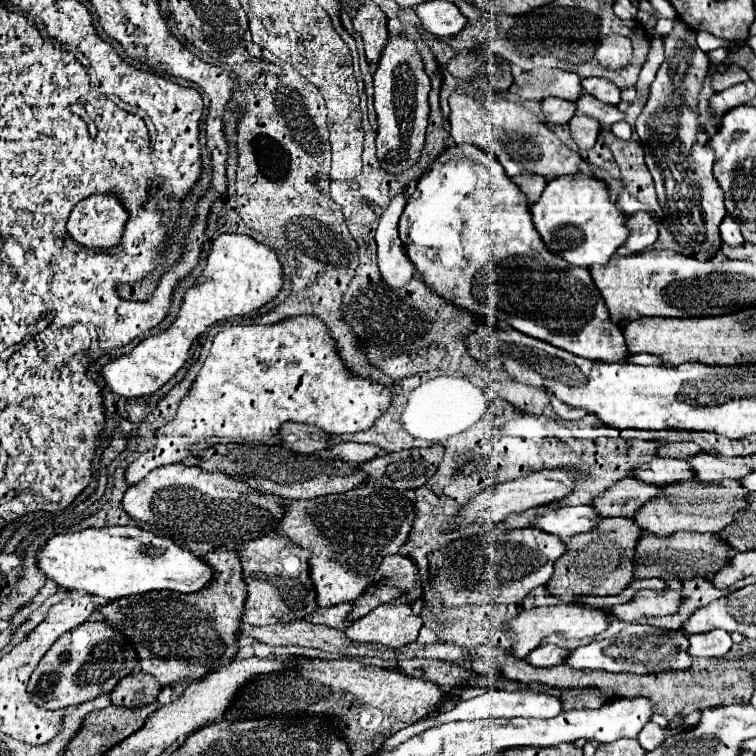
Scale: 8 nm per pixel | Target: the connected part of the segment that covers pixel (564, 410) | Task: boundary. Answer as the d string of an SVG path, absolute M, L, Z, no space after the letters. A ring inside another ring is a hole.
M555 400L555 402L553 402L553 408L557 410L557 414L559 414L563 420L579 420L579 418L585 416L583 410L579 410L579 408L571 408L571 406L563 404L561 400Z

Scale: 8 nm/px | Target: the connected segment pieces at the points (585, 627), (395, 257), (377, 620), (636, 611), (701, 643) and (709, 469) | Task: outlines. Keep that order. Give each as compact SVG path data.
M557 604L557 606L543 606L543 608L531 608L523 614L517 616L517 620L513 620L509 624L509 632L515 638L513 644L513 654L517 658L527 658L527 654L531 650L535 650L543 638L551 636L551 634L559 634L563 638L593 638L599 636L601 632L607 630L611 622L611 616L607 610L595 610L595 608L587 608L587 606L577 606L577 604Z
M403 188L395 198L391 198L389 206L381 214L377 236L375 236L377 246L379 246L377 250L379 272L391 288L405 286L413 278L413 270L415 270L413 262L409 260L405 252L405 244L401 242L399 232L397 232L399 218L407 204L405 196L407 196L407 188Z
M397 600L375 608L361 620L353 622L353 626L345 632L347 638L355 642L373 642L391 648L403 648L405 644L417 640L421 626L423 618L411 610L411 604Z
M639 590L635 598L627 604L613 606L609 612L611 616L623 622L635 622L643 616L667 616L677 614L679 606L683 604L685 596L679 590Z
M725 630L693 634L689 636L689 642L691 642L691 648L687 652L691 652L691 656L703 656L703 658L723 658L733 646L731 636Z
M711 454L693 456L693 458L689 458L689 462L691 462L691 466L695 466L697 474L699 474L699 462L701 462L701 480L707 480L707 482L719 482L723 478L741 480L745 474L753 472L753 468L749 468L749 466L735 466L735 464L719 460L717 456L711 456Z

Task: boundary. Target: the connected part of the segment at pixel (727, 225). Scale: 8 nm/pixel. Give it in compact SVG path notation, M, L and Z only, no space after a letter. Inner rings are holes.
M727 214L719 226L719 232L721 232L721 238L723 242L727 242L729 246L739 246L743 244L743 236L741 236L741 230L739 230L739 224Z

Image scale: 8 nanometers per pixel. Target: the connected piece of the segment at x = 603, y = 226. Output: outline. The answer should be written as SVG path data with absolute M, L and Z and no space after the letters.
M567 174L549 180L541 198L531 206L533 222L547 248L571 264L607 264L617 248L627 240L625 214L609 198L609 188L593 174Z

